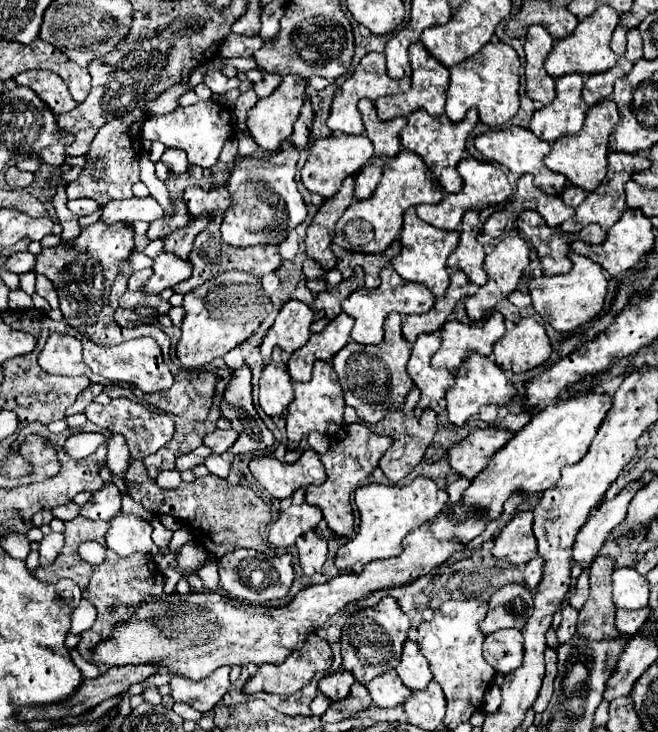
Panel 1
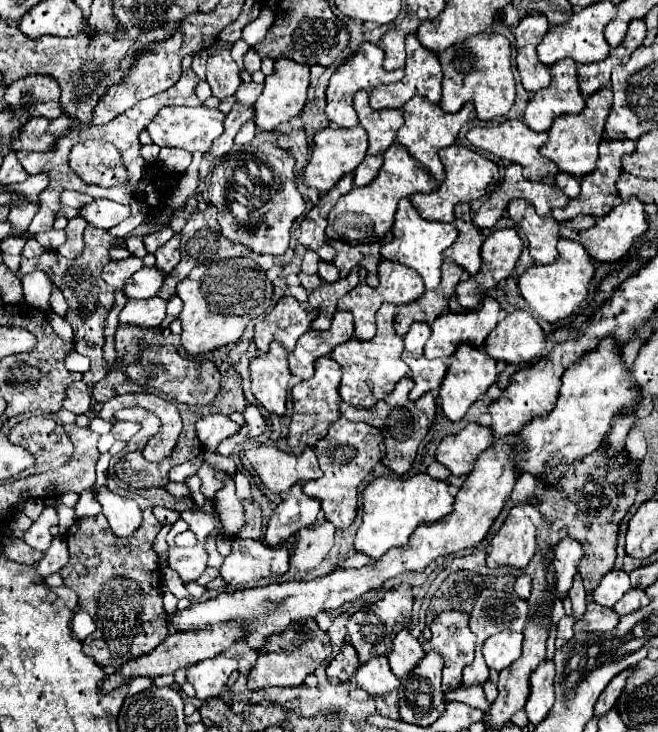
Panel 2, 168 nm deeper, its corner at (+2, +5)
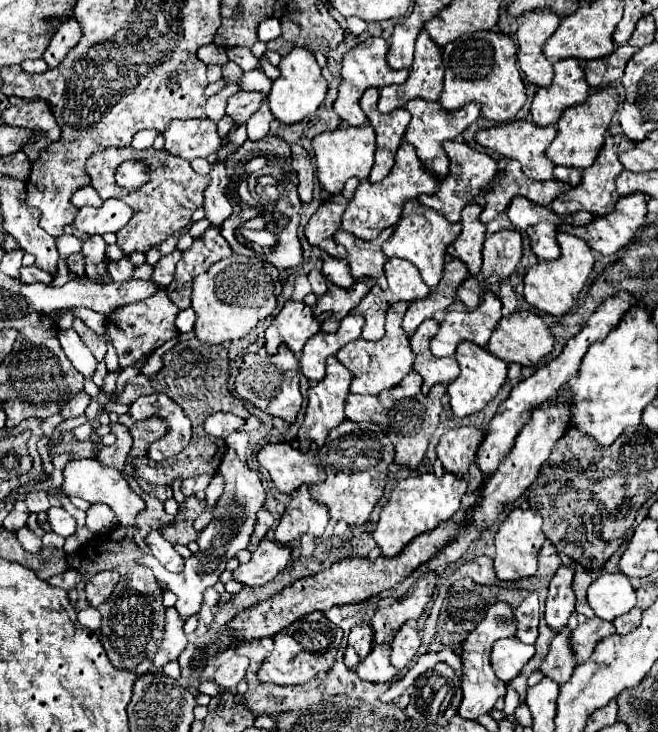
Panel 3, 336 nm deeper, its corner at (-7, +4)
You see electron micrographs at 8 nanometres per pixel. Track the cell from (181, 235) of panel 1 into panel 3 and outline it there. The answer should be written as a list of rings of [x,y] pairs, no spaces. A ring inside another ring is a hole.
[[[174,250],[170,252],[168,256],[164,256],[156,266],[154,266],[154,274],[152,274],[152,280],[166,288],[166,284],[170,284],[174,280],[174,268],[176,268],[176,262],[182,258],[182,252],[180,250]]]

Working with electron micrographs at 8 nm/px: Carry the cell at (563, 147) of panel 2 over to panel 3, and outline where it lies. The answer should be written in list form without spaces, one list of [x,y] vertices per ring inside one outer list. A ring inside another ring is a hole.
[[[602,88],[594,94],[590,94],[584,104],[568,108],[558,120],[558,134],[556,134],[554,142],[546,148],[546,156],[558,166],[570,166],[570,168],[578,168],[578,170],[584,170],[590,164],[594,164],[594,160],[602,148],[602,140],[606,138],[610,120],[614,116],[614,112],[618,110],[618,104],[620,104],[620,94],[616,92],[616,88]]]

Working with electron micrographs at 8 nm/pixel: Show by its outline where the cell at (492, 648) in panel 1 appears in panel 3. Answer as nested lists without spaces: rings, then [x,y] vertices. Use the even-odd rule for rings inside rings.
[[[502,638],[492,648],[492,668],[502,682],[510,682],[520,674],[524,664],[534,656],[534,646],[514,638]]]

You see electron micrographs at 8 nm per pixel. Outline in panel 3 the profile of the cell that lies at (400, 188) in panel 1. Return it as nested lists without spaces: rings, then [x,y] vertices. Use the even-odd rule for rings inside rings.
[[[402,142],[398,152],[396,152],[396,162],[392,166],[392,172],[382,182],[378,182],[378,184],[372,184],[368,180],[360,182],[360,186],[356,188],[356,192],[354,192],[354,196],[352,196],[348,208],[346,208],[344,216],[342,216],[342,226],[340,228],[344,232],[354,234],[356,238],[374,240],[374,238],[378,238],[378,234],[384,228],[396,226],[406,200],[418,198],[420,194],[436,192],[438,184],[440,184],[438,178],[432,172],[428,172],[424,168],[424,164],[420,162],[420,158],[416,156],[414,146],[408,144],[408,142]]]

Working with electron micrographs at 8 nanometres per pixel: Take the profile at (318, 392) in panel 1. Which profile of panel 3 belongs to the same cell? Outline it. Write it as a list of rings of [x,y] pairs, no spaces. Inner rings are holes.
[[[330,356],[330,360],[326,360],[326,376],[324,376],[324,380],[320,380],[316,386],[308,388],[306,416],[304,416],[304,422],[302,422],[300,430],[298,430],[300,440],[312,440],[316,446],[322,446],[328,432],[344,422],[344,400],[348,396],[350,380],[352,380],[352,372],[346,366],[342,366],[334,356]]]

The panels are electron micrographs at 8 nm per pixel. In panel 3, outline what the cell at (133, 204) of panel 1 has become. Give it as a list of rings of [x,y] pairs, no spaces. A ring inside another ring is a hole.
[[[108,198],[100,208],[92,206],[80,208],[74,220],[74,228],[78,228],[84,234],[118,232],[128,224],[130,218],[132,218],[132,208],[128,204],[122,204],[122,200],[118,198]]]

